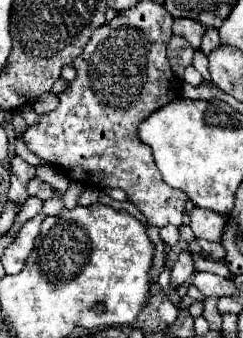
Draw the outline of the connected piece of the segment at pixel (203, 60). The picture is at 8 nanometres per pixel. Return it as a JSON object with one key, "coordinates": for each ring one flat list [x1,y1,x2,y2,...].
{"coordinates":[[196,50,192,66,194,66,202,76,204,76,204,82,206,82,206,84,212,84,212,78,210,78,210,72,208,72,208,58,206,58,200,50]]}

